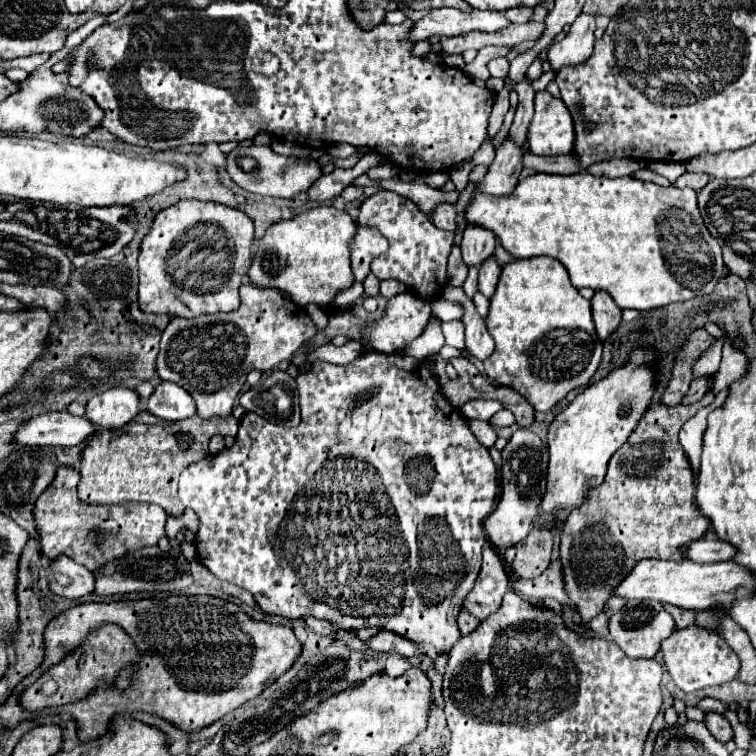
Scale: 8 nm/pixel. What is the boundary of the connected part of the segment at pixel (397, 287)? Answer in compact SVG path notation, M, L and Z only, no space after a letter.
M382 280L382 282L380 282L380 294L386 296L386 298L392 298L392 296L396 296L398 292L404 292L404 290L406 290L404 284L400 284L400 282L396 282L396 280Z

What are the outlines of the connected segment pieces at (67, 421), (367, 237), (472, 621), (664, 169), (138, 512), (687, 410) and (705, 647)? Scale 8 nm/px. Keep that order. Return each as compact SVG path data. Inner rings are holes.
M50 412L50 414L42 414L42 416L34 416L30 418L26 424L22 424L18 428L18 432L14 434L14 444L20 448L30 448L30 446L62 446L62 448L70 448L80 444L88 434L92 434L96 428L94 424L90 424L84 416L72 416L68 412Z
M356 226L356 236L350 242L352 272L362 282L370 272L370 262L388 250L388 240L372 226Z
M462 610L460 612L460 616L458 616L458 628L460 628L460 634L462 636L466 636L466 634L470 634L476 626L478 626L478 618L474 618L472 614L468 614L466 610Z
M648 162L648 166L652 170L656 170L658 174L662 174L664 178L668 178L672 184L676 182L678 176L682 176L686 172L686 168L682 164L672 164L672 162Z
M60 466L56 470L56 476L52 480L52 484L40 494L40 498L36 500L36 508L34 508L34 522L40 534L40 546L42 546L42 554L50 560L54 560L60 554L66 554L68 558L72 558L74 562L86 566L88 570L96 570L100 564L124 556L128 550L136 550L144 544L156 544L162 536L164 536L164 524L168 514L156 506L156 504L88 504L78 500L76 494L76 484L80 480L80 474L76 468L72 466Z
M706 392L700 402L690 406L652 404L628 442L610 458L602 486L592 488L584 504L570 512L564 522L560 542L564 586L584 622L590 622L604 610L612 588L640 560L658 558L680 562L684 548L706 534L710 524L696 508L694 474L678 442L678 432L686 420L712 400L714 392Z
M692 624L684 630L674 630L670 638L662 642L664 666L668 668L672 680L682 692L698 692L706 686L722 686L734 680L740 672L738 656L728 648L728 644L706 628Z

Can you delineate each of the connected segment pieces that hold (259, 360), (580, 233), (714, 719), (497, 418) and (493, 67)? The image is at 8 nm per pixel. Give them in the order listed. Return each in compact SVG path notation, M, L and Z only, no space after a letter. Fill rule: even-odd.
M252 284L240 286L240 292L238 310L198 316L192 320L172 318L162 332L156 372L162 380L176 382L188 390L196 402L196 414L206 420L228 416L232 412L236 396L242 392L250 370L266 372L274 368L318 334L318 328L306 310L294 304L288 296Z
M588 172L570 176L530 174L510 196L494 198L488 194L476 194L464 218L492 230L514 258L550 256L560 260L570 274L572 286L604 290L620 308L650 310L672 302L708 296L724 276L720 244L704 226L696 206L696 192L692 188L662 188L654 182L640 182L630 176L612 180L596 178Z
M708 712L706 714L706 728L712 732L712 736L716 736L716 740L720 740L722 744L728 744L730 740L734 740L734 730L730 726L730 722L718 714L718 712Z
M501 409L500 412L496 412L488 422L490 422L492 426L512 426L515 422L515 417L512 416L512 412Z
M494 58L494 60L488 62L488 70L494 78L506 80L508 78L508 68L510 68L510 64L508 64L506 58Z

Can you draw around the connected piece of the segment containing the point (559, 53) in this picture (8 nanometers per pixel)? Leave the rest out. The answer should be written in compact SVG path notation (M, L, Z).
M580 14L566 38L548 48L548 62L552 70L560 70L562 66L574 66L590 58L594 48L594 30L596 30L596 14Z

